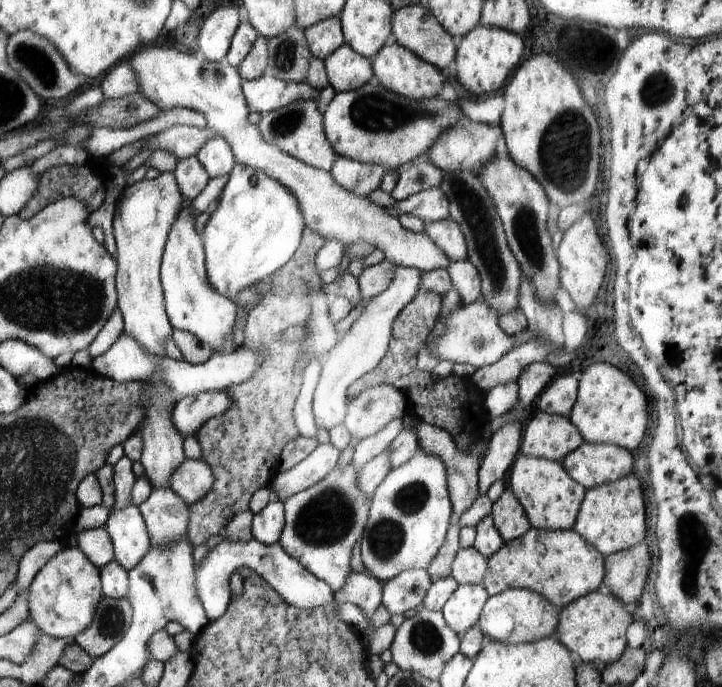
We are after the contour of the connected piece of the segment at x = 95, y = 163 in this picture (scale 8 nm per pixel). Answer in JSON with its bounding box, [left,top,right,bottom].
[17,157,112,220]

